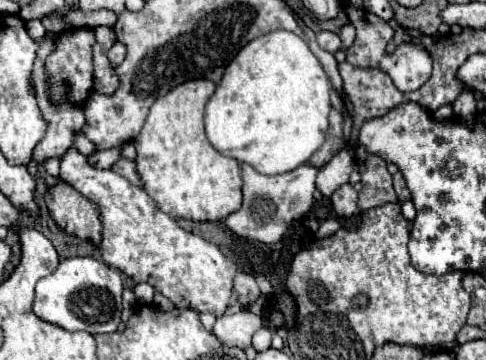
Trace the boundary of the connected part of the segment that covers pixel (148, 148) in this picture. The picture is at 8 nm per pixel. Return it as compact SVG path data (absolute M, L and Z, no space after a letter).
M192 79L174 87L152 103L148 119L134 139L138 153L134 163L142 189L160 211L174 219L218 223L242 205L240 163L218 153L204 133L204 105L214 89L216 85L208 79Z

